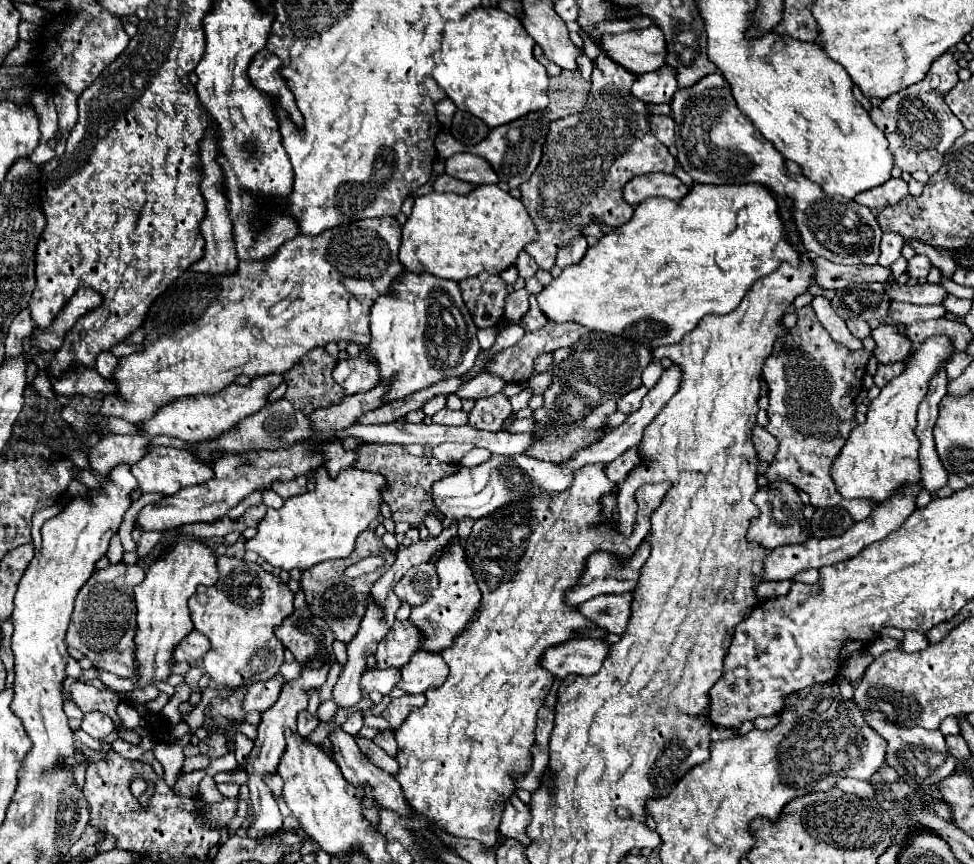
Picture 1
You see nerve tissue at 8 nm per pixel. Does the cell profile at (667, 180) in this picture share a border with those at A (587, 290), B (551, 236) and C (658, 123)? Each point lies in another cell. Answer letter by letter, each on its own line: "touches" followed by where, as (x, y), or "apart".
A: touches (663, 197)
B: touches (635, 177)
C: apart

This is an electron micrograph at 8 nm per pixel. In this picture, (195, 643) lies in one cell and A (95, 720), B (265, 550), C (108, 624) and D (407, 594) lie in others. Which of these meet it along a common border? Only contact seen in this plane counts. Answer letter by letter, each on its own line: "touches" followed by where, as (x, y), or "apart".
A: apart
B: apart
C: apart
D: apart

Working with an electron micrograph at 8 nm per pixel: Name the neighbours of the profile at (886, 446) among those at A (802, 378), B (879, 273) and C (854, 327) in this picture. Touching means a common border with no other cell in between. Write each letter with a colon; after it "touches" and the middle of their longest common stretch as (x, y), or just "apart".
A: touches (832, 478)
B: apart
C: apart

